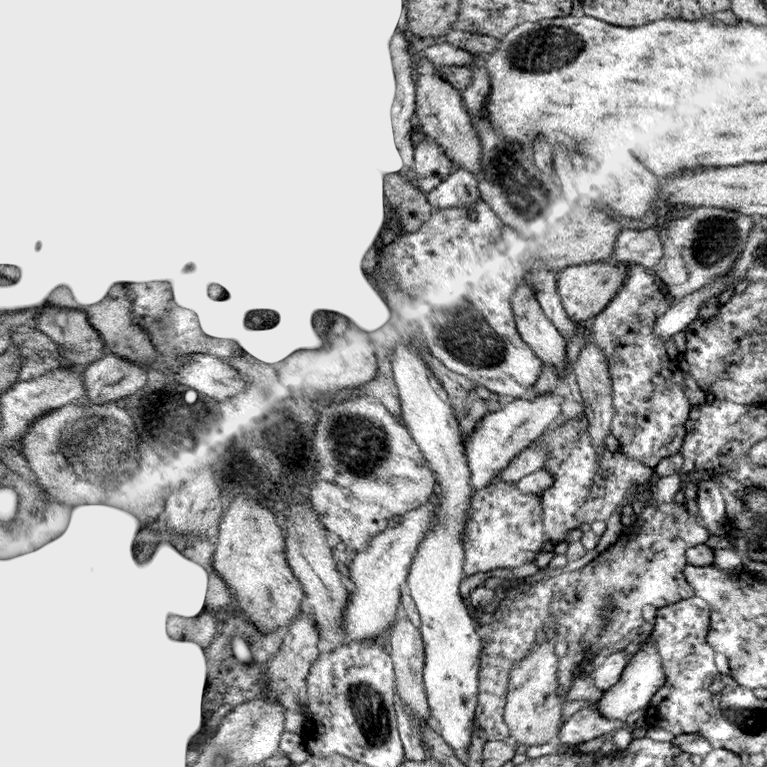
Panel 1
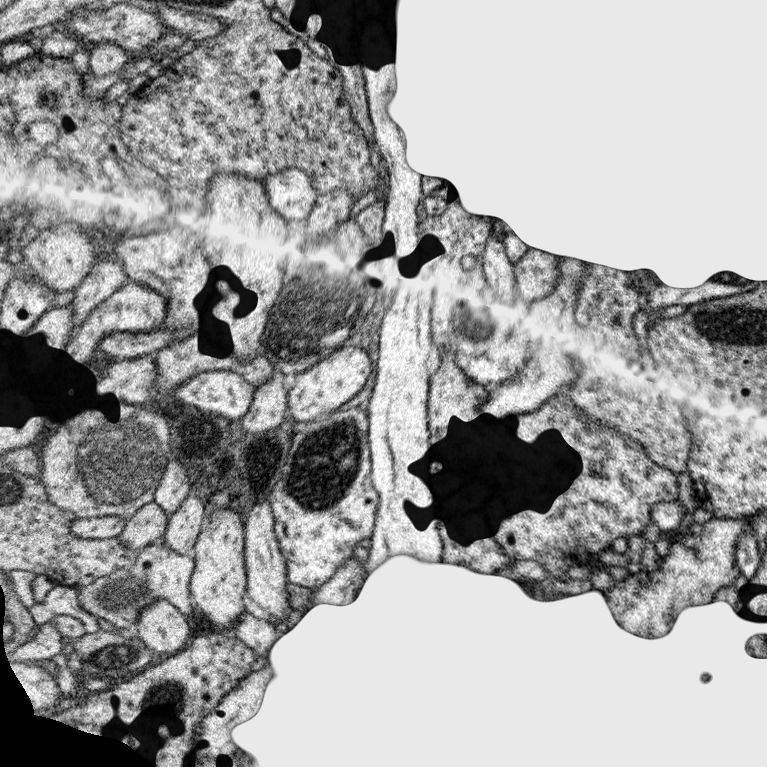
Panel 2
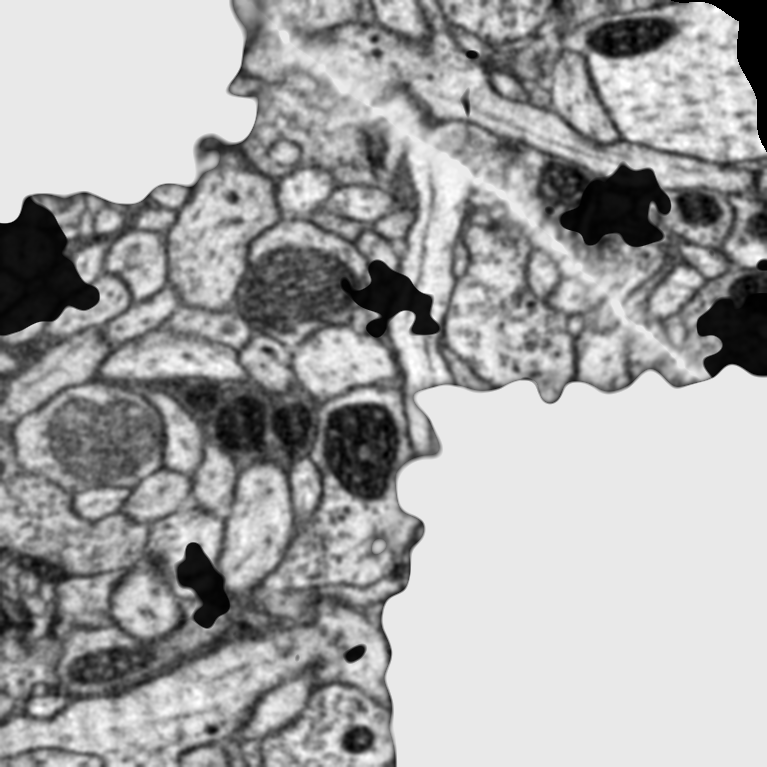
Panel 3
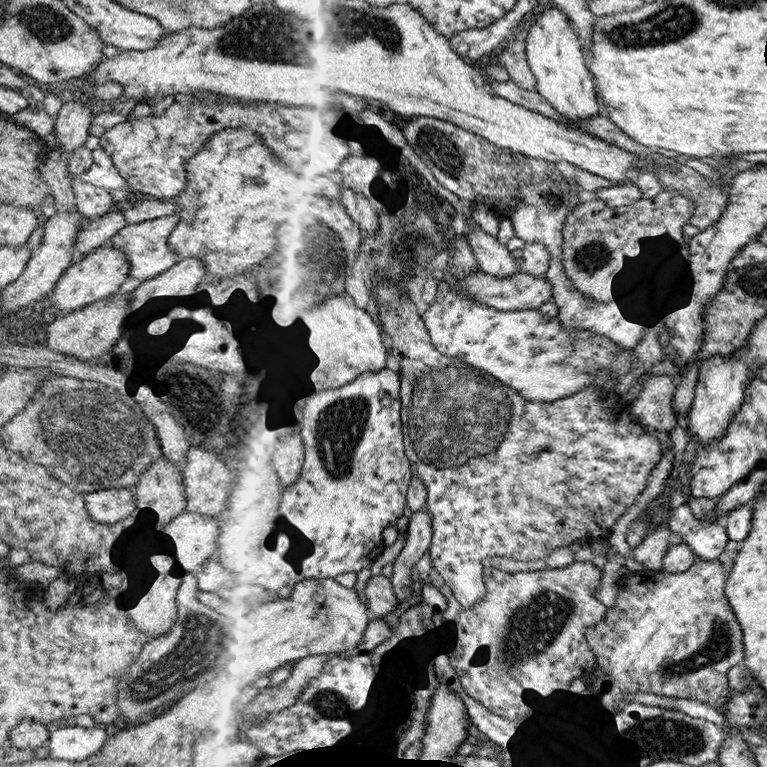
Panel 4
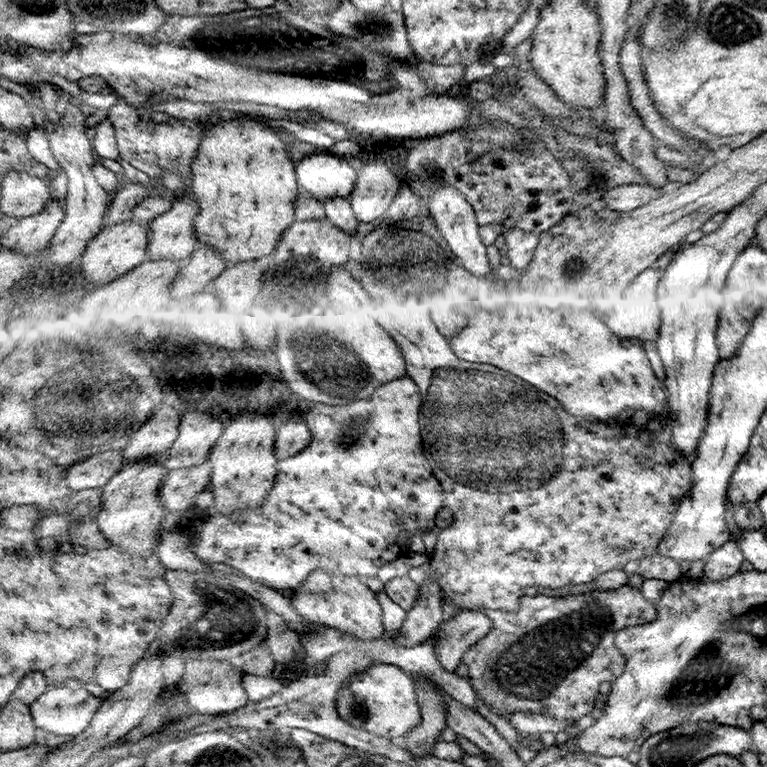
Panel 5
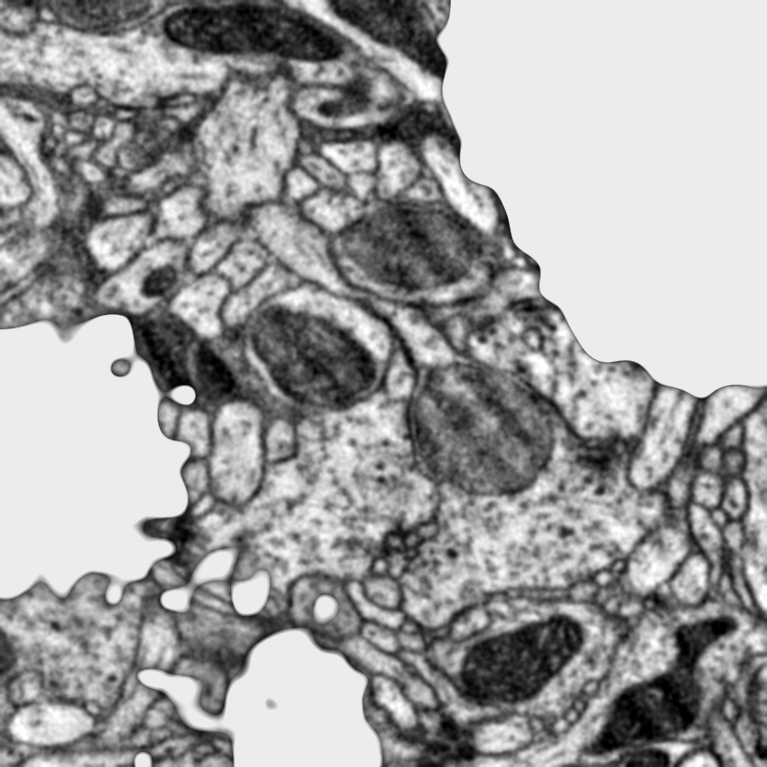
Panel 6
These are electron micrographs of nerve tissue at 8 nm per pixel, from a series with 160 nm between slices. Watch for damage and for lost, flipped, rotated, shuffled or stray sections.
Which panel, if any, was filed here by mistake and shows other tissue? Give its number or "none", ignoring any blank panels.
none

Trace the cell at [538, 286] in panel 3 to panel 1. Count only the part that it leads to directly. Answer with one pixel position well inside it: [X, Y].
[540, 333]

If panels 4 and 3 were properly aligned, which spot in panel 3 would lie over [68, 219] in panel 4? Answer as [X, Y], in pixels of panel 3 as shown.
[82, 228]

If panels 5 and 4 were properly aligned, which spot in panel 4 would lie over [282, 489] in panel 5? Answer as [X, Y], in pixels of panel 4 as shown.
[284, 500]

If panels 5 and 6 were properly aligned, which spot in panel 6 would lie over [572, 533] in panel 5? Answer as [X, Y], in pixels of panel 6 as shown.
[551, 534]

